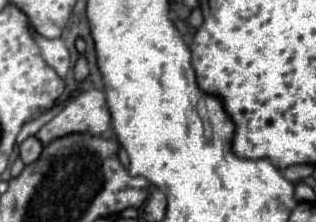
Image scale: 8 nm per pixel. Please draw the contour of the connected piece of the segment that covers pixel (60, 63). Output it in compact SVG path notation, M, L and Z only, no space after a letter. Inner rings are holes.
M29 28L29 30L31 30L31 36L35 38L35 42L37 42L37 46L39 46L41 56L45 58L45 62L47 62L61 78L65 78L65 74L67 74L69 68L71 68L71 60L69 60L69 52L67 52L63 40L61 40L61 38L49 40L49 38L43 38L41 34L35 34L33 28Z

